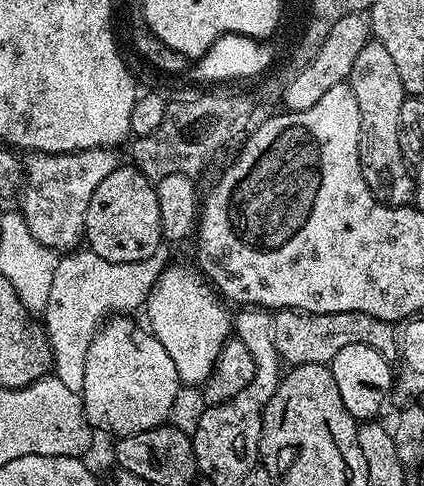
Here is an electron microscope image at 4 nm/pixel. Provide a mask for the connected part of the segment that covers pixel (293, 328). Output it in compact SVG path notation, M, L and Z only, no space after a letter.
M278 309L272 313L274 347L281 362L289 366L318 363L328 365L350 343L362 343L374 347L389 363L400 355L398 333L393 322L383 321L358 311L338 311L337 313L303 313L300 309Z

